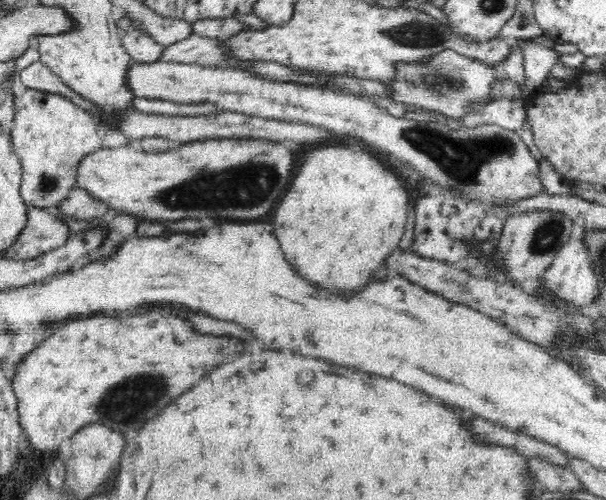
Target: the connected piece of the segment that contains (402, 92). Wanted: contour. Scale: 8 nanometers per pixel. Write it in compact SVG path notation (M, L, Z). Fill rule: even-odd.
M443 49L423 62L396 64L395 69L394 81L385 87L391 89L392 98L398 105L416 105L418 109L438 111L440 115L455 120L470 114L474 103L488 101L492 85L501 78L508 79L498 66L488 66L452 49Z

